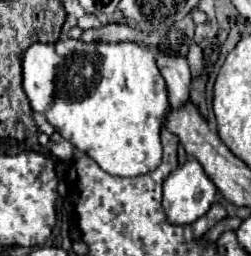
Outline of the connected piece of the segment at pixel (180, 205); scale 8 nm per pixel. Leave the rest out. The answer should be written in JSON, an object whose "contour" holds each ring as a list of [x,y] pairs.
{"contour":[[[188,159],[164,181],[162,207],[172,225],[190,225],[214,203],[216,185],[196,159]]]}

